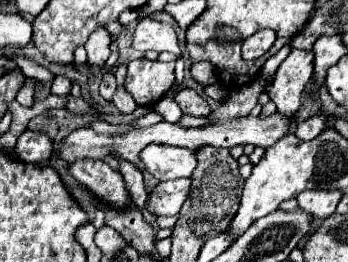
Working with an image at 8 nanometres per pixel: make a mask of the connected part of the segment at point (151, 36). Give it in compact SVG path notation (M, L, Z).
M143 18L137 24L135 36L133 36L133 48L147 52L175 52L179 54L179 44L177 44L177 32L171 24L157 22L151 18Z

